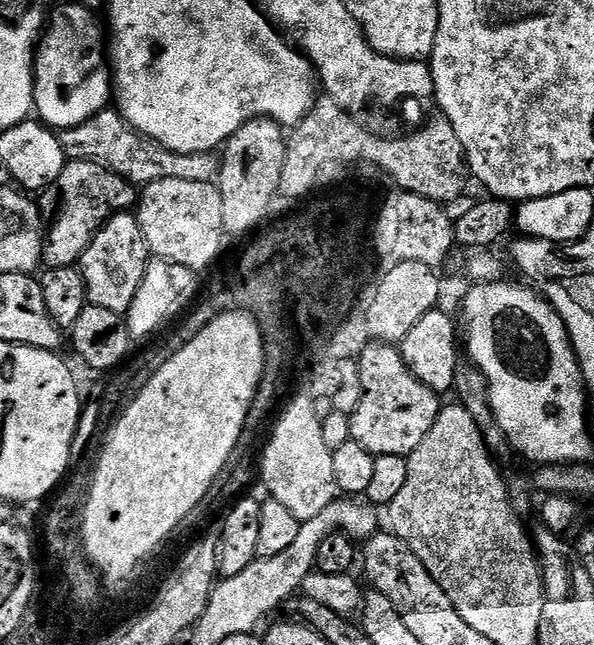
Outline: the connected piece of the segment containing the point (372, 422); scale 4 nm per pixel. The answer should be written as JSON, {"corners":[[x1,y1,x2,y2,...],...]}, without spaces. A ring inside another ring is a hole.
{"corners":[[399,355,384,360,380,380,365,383,362,402,351,417,351,440,358,442,370,455,407,457,430,434,430,426,438,418,441,397,432,392,406,367]]}

